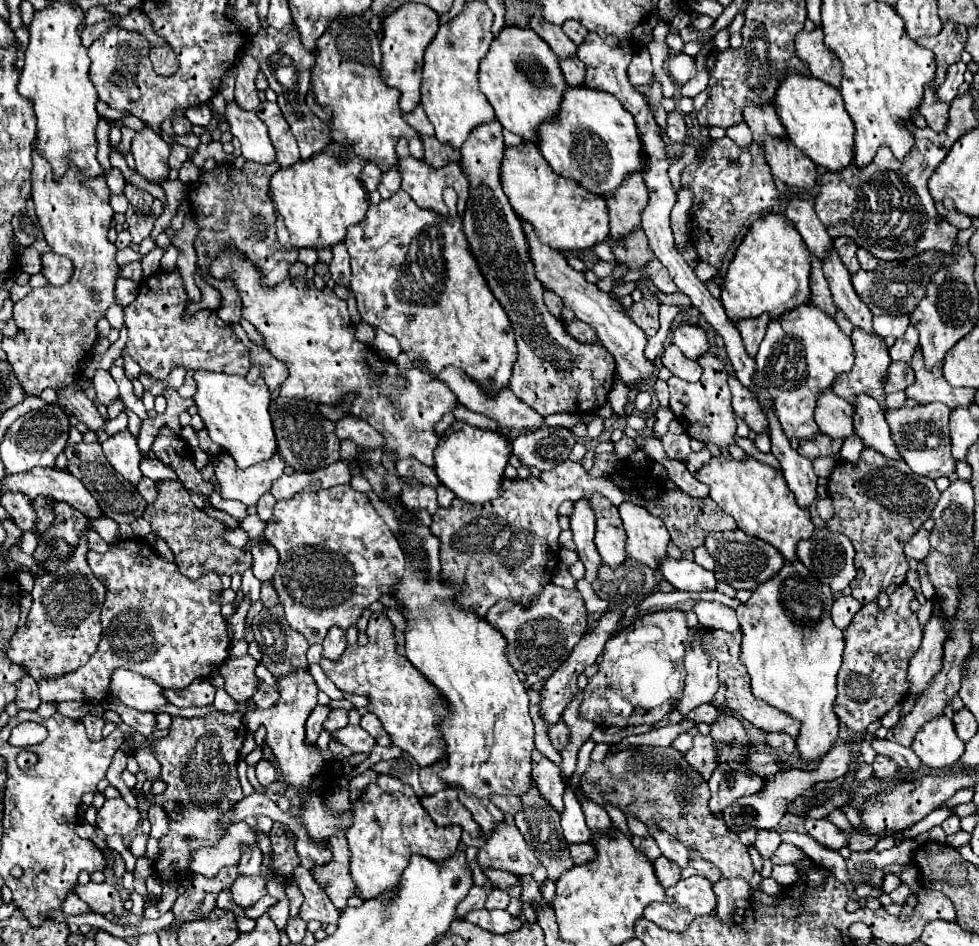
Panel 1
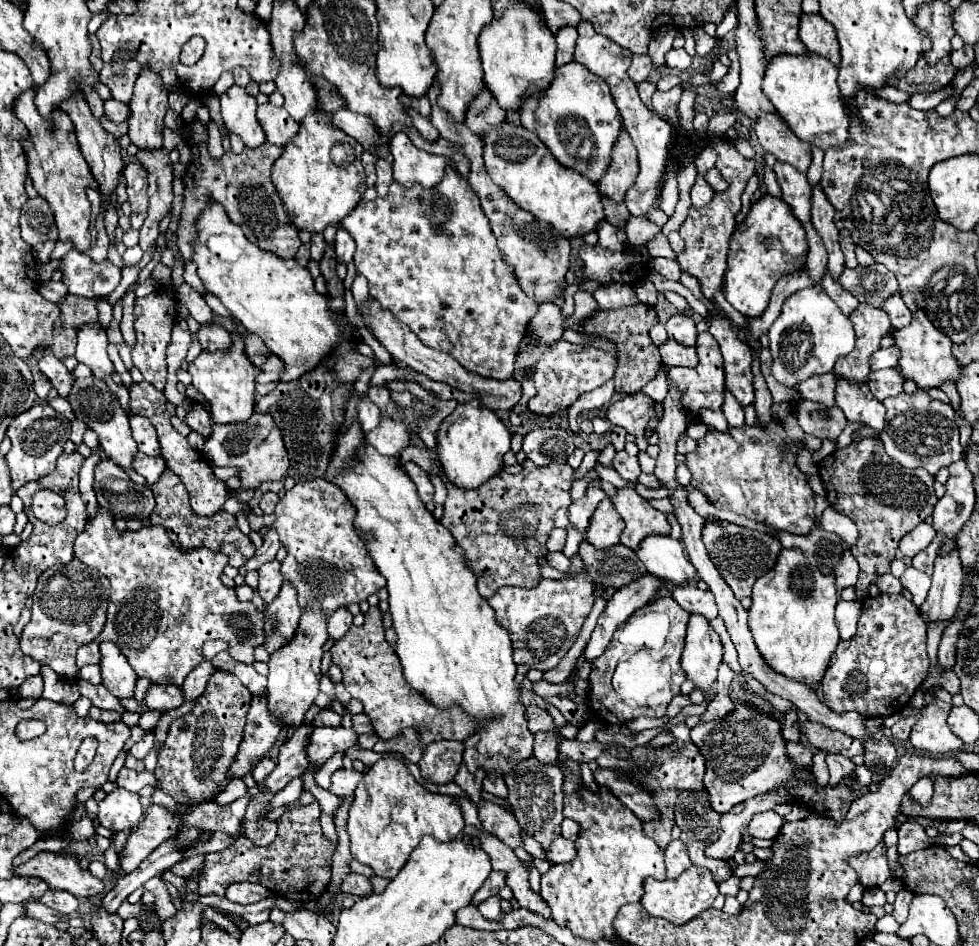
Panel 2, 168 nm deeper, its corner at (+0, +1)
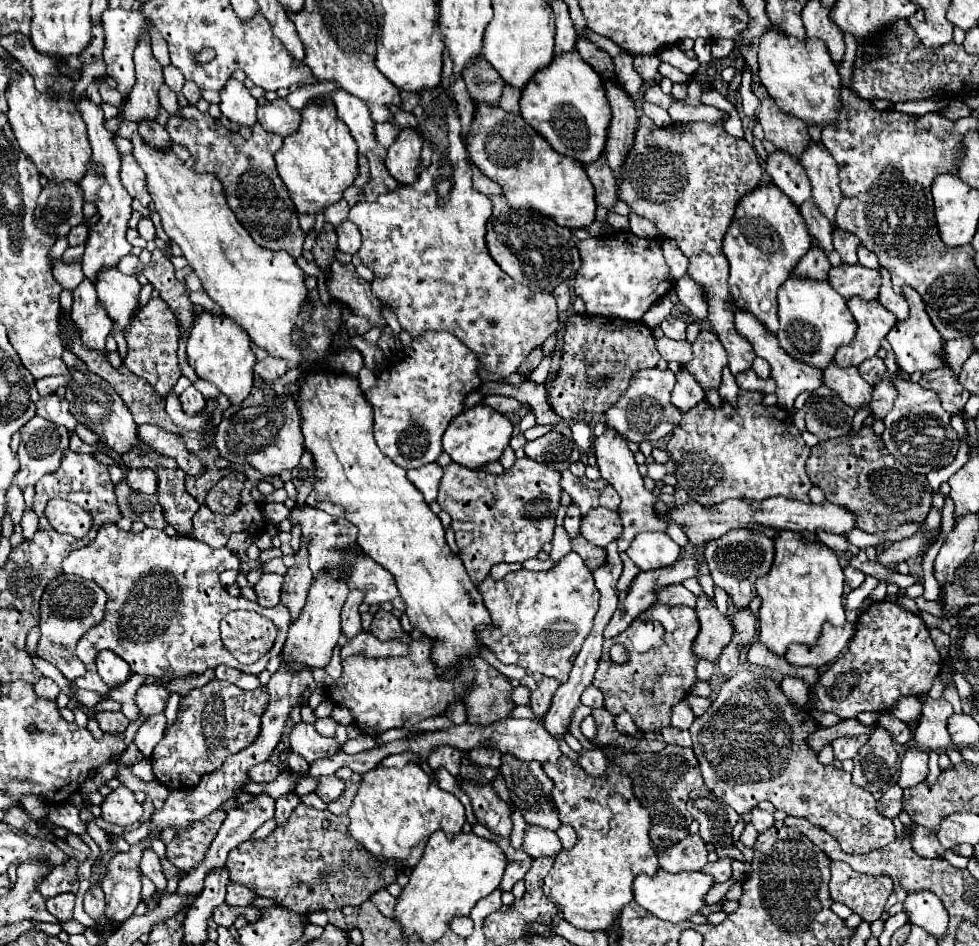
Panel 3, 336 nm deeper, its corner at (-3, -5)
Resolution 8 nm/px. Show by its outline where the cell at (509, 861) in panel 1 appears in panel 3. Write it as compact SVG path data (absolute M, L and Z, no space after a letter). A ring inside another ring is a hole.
M468 780L462 782L462 790L470 796L474 816L480 824L484 824L490 832L508 838L512 832L510 808L508 804L494 792L492 786L472 786Z

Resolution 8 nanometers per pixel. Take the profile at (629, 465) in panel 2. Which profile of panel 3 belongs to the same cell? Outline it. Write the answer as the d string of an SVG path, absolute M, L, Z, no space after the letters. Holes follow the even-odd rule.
M606 428L606 432L600 438L594 440L594 452L596 452L596 458L598 458L598 468L600 468L602 478L608 480L614 486L614 490L620 494L620 498L622 498L622 502L618 506L618 512L620 512L620 518L622 518L624 532L618 538L618 552L624 552L630 546L630 542L634 540L634 536L640 534L640 532L648 532L648 530L666 532L668 530L666 522L660 520L654 514L656 496L644 488L644 480L642 480L642 476L638 472L634 454L628 450L626 442L618 436L618 432L612 430L612 428Z

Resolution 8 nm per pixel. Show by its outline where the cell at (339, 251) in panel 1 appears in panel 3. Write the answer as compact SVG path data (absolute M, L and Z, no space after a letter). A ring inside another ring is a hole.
M344 220L344 224L340 224L336 228L336 234L338 234L338 250L340 252L356 254L360 250L360 232L350 220Z

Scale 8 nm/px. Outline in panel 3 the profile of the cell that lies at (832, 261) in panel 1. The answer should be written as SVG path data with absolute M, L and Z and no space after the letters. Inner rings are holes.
M810 142L808 150L800 158L810 184L812 184L812 200L816 208L830 220L832 228L836 228L834 218L838 204L842 200L842 192L838 188L838 170L834 158L828 154L828 150L820 144Z

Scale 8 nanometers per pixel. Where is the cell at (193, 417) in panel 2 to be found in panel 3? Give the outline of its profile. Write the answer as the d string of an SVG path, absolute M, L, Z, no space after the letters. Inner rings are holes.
M188 386L182 394L180 394L180 402L182 402L182 408L188 416L196 416L204 410L206 406L206 400L204 396L194 388L194 386Z

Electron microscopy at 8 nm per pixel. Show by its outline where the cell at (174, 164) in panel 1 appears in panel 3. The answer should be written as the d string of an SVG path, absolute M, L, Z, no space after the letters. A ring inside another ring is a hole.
M164 84L164 88L160 88L160 104L162 108L170 114L170 116L180 116L180 106L178 106L178 98L176 94Z

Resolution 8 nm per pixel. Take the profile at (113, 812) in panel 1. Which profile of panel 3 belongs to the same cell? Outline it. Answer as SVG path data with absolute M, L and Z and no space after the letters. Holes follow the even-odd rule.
M126 786L112 790L112 794L108 794L102 802L102 818L108 824L126 828L134 822L140 822L142 814L144 814L142 804L136 802L134 794Z

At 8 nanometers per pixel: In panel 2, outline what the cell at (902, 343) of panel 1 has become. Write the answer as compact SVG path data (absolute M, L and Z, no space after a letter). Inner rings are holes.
M889 346L889 348L881 348L877 350L869 362L871 362L871 370L881 370L881 368L895 368L897 366L897 358L899 358L901 352L897 352L895 346Z

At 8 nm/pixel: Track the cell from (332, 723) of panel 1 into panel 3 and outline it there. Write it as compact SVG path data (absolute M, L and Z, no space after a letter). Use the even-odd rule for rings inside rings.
M318 718L316 724L314 724L314 728L316 728L322 736L334 736L336 726L338 726L338 724L336 724L334 718Z

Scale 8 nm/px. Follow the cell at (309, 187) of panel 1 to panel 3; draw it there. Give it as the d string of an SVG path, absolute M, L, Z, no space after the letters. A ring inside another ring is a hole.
M308 104L300 110L302 124L296 134L284 138L284 146L274 154L276 168L286 184L298 214L318 214L342 200L344 190L358 176L358 150L348 126L336 118L334 106Z

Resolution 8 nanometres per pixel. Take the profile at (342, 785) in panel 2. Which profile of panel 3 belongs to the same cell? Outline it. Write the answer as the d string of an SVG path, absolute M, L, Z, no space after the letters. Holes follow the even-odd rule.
M320 776L316 794L318 794L326 804L338 800L342 792L344 792L344 780L340 780L338 776Z

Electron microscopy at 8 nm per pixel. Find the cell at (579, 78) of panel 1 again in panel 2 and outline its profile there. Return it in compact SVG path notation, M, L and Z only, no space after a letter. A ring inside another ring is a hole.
M561 26L555 34L557 38L557 66L573 60L573 50L577 42L577 30L573 26Z

